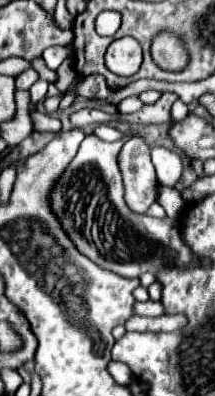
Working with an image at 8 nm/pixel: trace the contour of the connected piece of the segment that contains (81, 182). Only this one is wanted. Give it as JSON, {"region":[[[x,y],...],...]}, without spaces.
{"region":[[[130,133],[114,143],[104,143],[94,135],[86,135],[76,157],[50,189],[50,209],[60,219],[68,239],[76,243],[82,255],[88,255],[98,267],[122,277],[140,277],[142,273],[160,273],[162,269],[188,269],[196,255],[182,241],[180,229],[172,219],[156,219],[150,215],[136,215],[128,211],[122,197],[122,177],[116,163],[122,143]]]}

